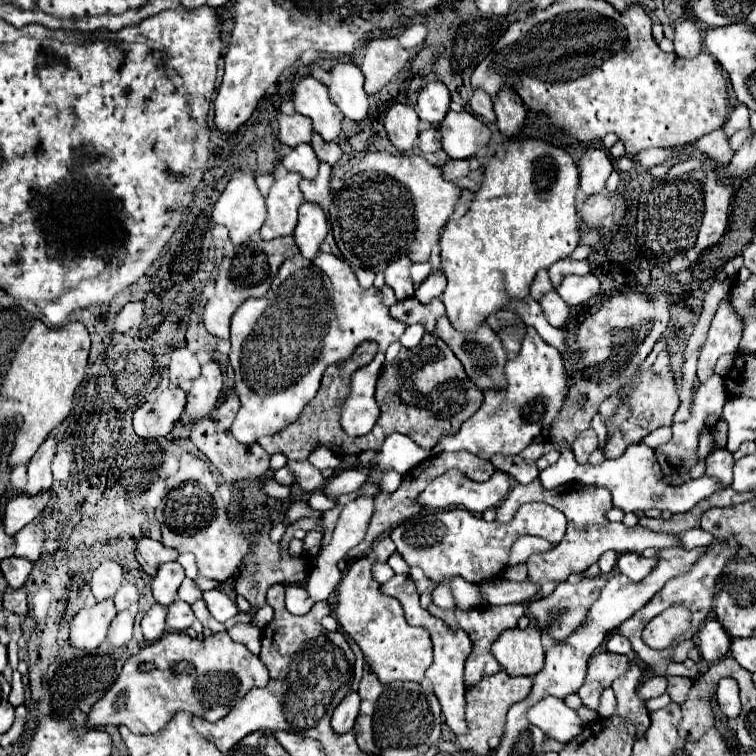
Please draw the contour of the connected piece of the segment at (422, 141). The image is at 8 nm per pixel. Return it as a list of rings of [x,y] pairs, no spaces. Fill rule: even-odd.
[[[430,128],[430,130],[424,130],[420,132],[418,140],[416,140],[416,146],[426,154],[426,152],[436,152],[442,148],[440,144],[440,132],[436,132],[436,128]]]

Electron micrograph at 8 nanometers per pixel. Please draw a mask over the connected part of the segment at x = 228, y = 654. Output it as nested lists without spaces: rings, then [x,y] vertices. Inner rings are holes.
[[[168,632],[124,662],[114,686],[94,704],[88,724],[76,730],[84,732],[106,724],[124,724],[134,734],[156,734],[180,710],[216,722],[252,688],[264,688],[268,680],[268,670],[260,658],[244,644],[234,642],[228,632],[218,632],[204,640],[194,640],[184,632]],[[196,688],[200,688],[200,698]]]

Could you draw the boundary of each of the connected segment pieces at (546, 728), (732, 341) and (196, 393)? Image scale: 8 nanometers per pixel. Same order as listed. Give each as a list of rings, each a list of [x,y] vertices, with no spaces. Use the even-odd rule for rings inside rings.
[[[548,696],[540,700],[540,704],[532,706],[526,718],[530,724],[538,726],[546,736],[564,744],[578,736],[584,726],[578,714],[572,708],[568,708],[564,700],[554,696]]]
[[[728,296],[720,302],[720,306],[712,318],[710,328],[712,330],[708,330],[706,344],[704,344],[700,358],[698,358],[698,380],[700,382],[714,374],[716,360],[722,354],[738,352],[738,346],[740,346],[742,316],[736,312],[736,308],[732,306]]]
[[[210,360],[202,366],[202,372],[198,378],[192,380],[192,390],[188,392],[188,404],[186,404],[186,418],[198,420],[200,416],[206,416],[216,406],[216,400],[222,390],[222,370],[218,360]]]

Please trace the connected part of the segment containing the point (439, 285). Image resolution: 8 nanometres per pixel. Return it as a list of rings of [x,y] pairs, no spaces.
[[[440,264],[430,272],[430,276],[418,286],[415,291],[415,298],[422,304],[428,304],[432,299],[437,298],[446,288],[446,276],[442,274]]]

